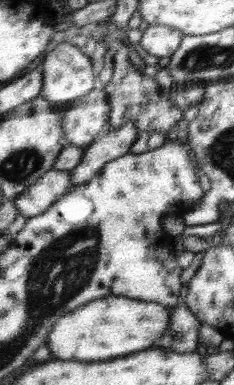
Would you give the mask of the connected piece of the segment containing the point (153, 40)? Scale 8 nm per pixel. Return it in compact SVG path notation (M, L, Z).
M149 25L140 40L142 48L161 59L171 57L179 48L184 34L177 28L167 25Z

